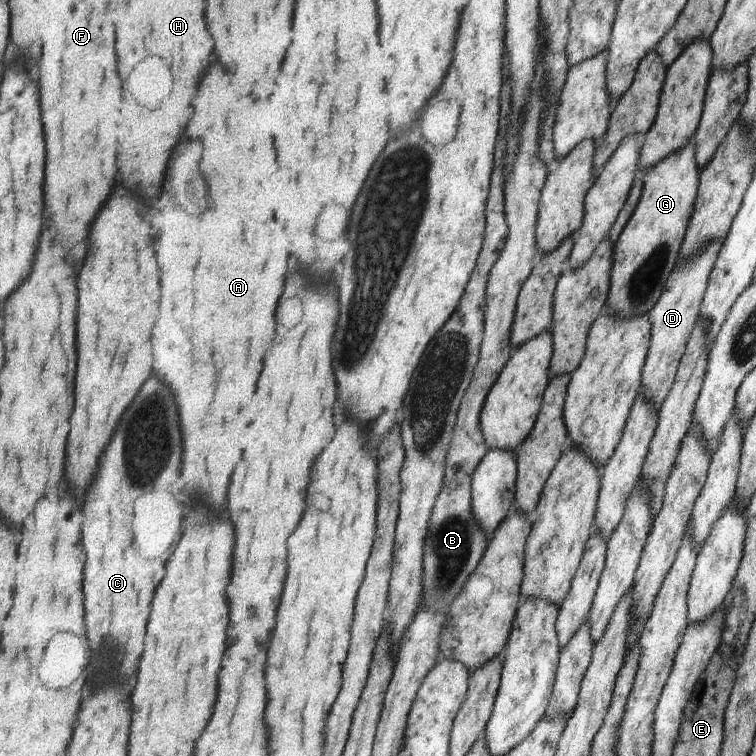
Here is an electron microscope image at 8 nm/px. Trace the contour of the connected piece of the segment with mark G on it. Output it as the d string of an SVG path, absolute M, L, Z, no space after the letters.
M691 138L683 148L669 154L667 158L659 160L649 170L638 172L642 180L639 200L629 220L623 226L623 230L619 233L618 240L612 244L609 290L605 306L613 316L619 318L631 316L633 318L647 314L663 290L663 285L675 265L675 260L677 260L685 228L687 228L691 212L693 212L693 200L697 194L700 170L697 170L697 166L695 166L693 154L695 154L695 141Z

